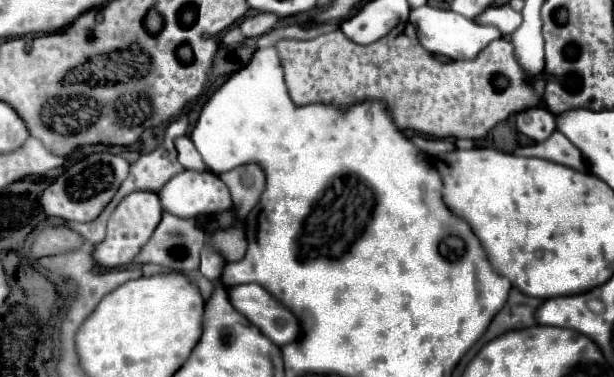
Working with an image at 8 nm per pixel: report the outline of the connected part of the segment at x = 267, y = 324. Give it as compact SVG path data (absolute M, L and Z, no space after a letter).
M239 285L229 291L229 299L235 303L235 309L255 323L275 345L283 347L299 337L297 317L265 287Z

